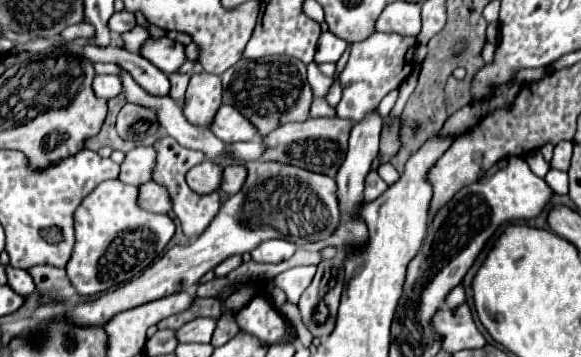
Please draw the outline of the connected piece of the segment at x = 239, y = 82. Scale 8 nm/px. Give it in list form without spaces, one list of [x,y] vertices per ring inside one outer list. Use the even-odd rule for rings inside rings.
[[[270,55],[264,59],[240,59],[222,75],[222,101],[238,109],[258,131],[266,137],[284,123],[308,119],[312,89],[306,81],[306,65],[286,55]]]

